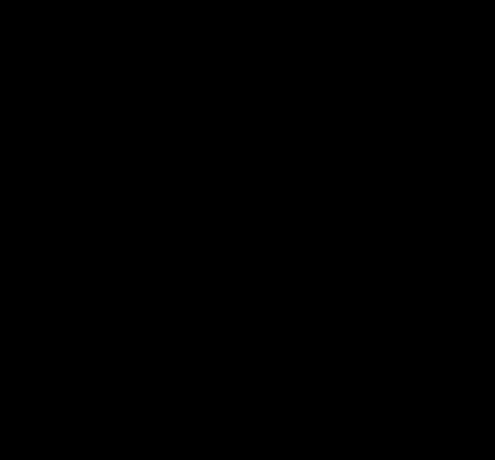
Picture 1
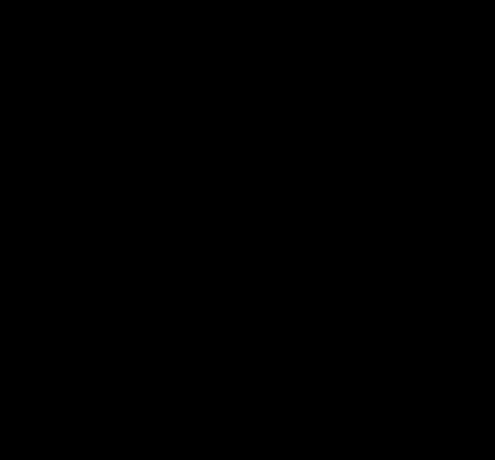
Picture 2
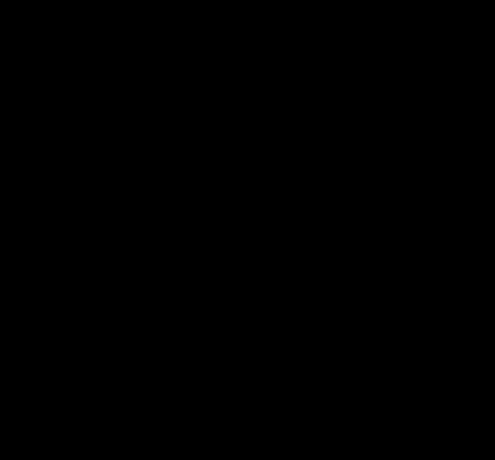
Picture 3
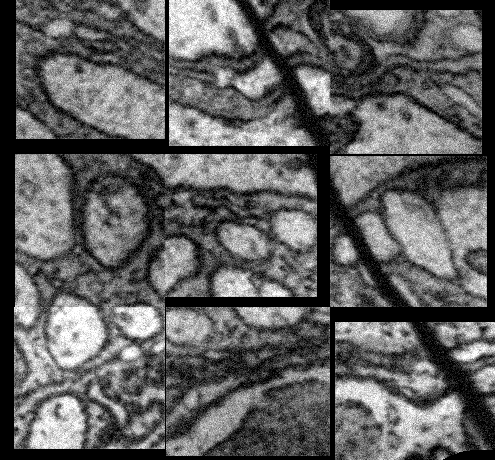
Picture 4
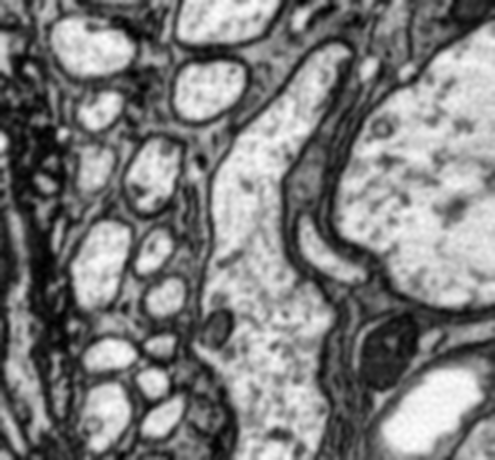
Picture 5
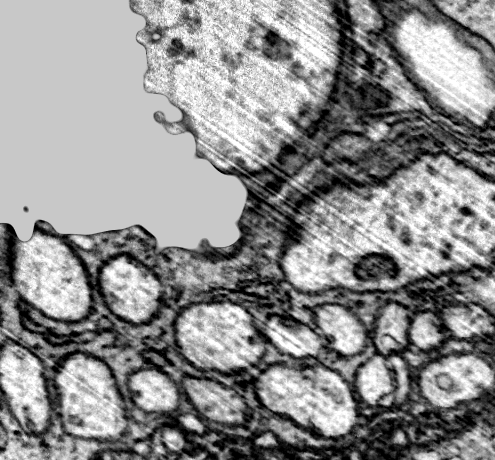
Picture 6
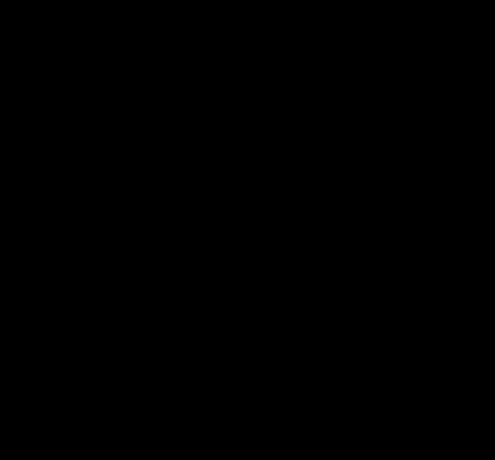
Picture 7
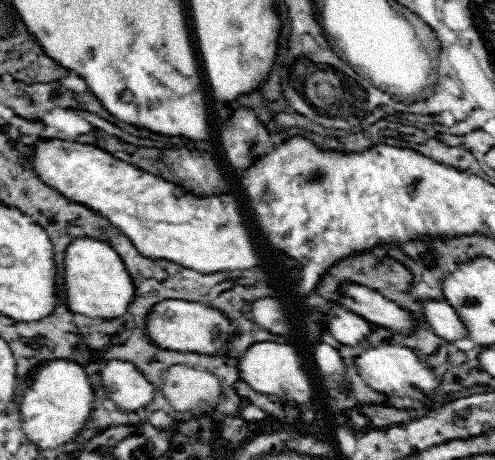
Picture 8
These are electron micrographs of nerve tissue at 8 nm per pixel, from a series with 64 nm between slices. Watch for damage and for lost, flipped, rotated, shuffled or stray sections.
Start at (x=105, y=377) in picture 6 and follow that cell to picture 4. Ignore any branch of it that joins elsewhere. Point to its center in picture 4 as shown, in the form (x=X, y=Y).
(x=76, y=332)

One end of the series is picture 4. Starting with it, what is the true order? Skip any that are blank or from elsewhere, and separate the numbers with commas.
4, 8, 5, 6

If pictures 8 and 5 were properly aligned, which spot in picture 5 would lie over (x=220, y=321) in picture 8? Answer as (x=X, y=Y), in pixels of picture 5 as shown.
(x=161, y=191)

